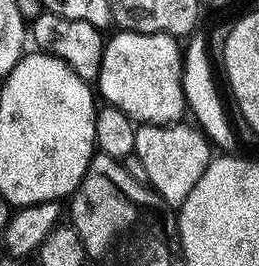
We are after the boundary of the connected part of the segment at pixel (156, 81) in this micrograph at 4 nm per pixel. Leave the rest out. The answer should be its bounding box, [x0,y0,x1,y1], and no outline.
[97,31,185,124]

